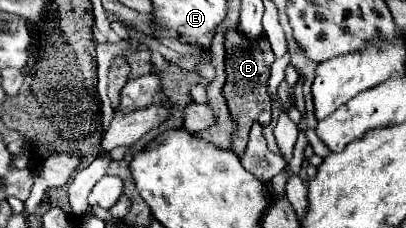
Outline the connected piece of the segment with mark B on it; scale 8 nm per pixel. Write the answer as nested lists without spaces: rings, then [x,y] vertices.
[[[239,30],[227,32],[225,48],[227,48],[227,64],[225,64],[227,66],[225,68],[227,70],[227,82],[225,82],[223,94],[227,98],[231,116],[239,122],[239,128],[233,136],[235,154],[243,156],[251,124],[261,122],[265,126],[271,120],[271,98],[267,94],[267,80],[269,80],[271,64],[275,62],[275,56],[273,56],[273,50],[271,50],[267,40],[261,40],[261,44],[257,44],[257,46],[249,46],[249,42],[245,42],[245,36]]]

